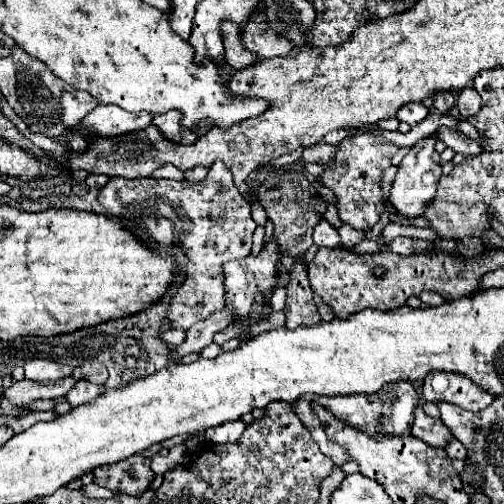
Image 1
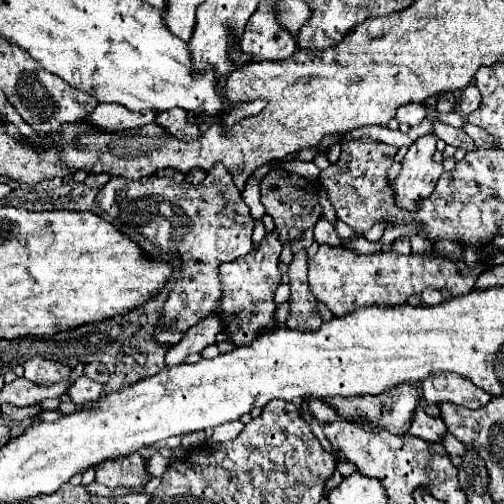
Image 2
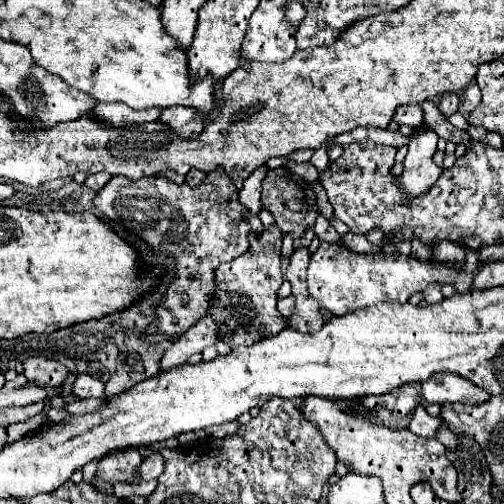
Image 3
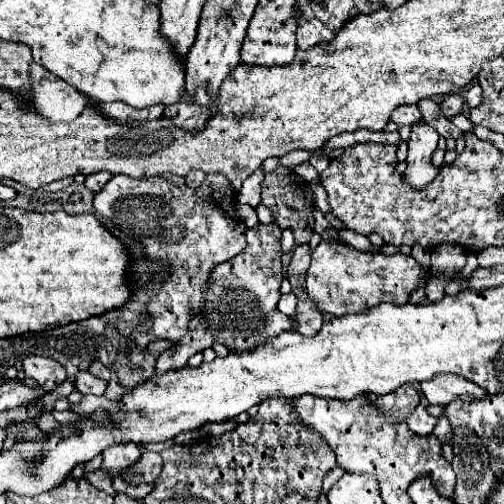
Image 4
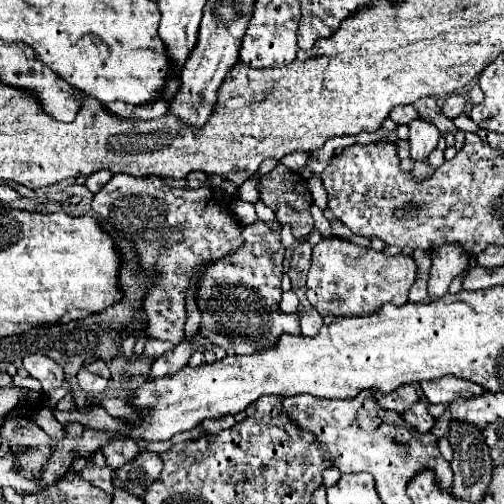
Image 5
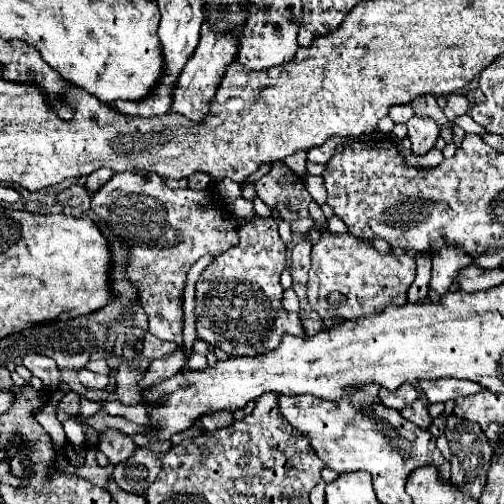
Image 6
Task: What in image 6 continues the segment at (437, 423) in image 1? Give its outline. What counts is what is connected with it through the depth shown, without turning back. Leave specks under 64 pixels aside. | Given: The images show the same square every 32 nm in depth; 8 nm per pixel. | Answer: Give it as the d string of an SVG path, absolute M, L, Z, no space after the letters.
M418 398L416 402L412 402L408 408L404 408L404 412L400 412L408 422L412 422L412 424L416 424L418 428L422 428L422 430L428 430L428 426L432 424L432 418L430 418L430 414L428 414L428 404L426 404L426 400L422 400L422 398Z

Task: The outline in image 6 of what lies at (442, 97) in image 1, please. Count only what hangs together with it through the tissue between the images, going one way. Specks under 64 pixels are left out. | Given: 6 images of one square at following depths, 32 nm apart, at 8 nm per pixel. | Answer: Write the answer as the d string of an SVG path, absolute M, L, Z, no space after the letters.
M450 94L448 96L448 102L444 106L446 118L450 122L454 122L458 116L462 116L466 112L468 112L468 100L466 100L466 96L462 96L462 94Z

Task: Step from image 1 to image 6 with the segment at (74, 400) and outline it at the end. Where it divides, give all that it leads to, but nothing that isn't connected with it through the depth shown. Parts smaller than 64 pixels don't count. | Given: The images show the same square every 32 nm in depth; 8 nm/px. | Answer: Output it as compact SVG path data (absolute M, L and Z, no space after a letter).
M82 368L82 370L78 372L78 380L80 380L80 384L82 384L84 388L88 388L88 390L104 390L104 388L108 386L108 376L94 374L94 372L86 370L86 368Z

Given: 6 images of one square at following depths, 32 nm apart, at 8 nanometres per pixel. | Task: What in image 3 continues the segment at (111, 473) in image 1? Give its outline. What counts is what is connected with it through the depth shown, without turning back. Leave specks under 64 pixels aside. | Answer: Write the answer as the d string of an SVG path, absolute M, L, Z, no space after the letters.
M124 452L124 456L108 456L108 460L100 460L96 476L100 482L106 484L118 484L118 482L126 482L126 484L134 484L138 482L134 478L138 466L142 464L142 456L140 452Z

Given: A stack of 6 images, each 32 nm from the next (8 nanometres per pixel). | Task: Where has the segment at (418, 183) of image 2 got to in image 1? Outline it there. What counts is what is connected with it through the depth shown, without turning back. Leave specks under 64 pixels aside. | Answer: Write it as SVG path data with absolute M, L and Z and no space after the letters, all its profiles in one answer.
M422 138L420 142L416 142L416 146L410 148L410 152L406 154L406 158L402 160L402 164L398 168L396 180L394 180L392 190L390 190L390 202L396 208L396 212L402 214L402 216L406 216L406 218L422 216L424 214L424 208L436 196L436 186L438 186L438 180L442 176L442 168L440 168L440 164L434 164L432 162L434 144L436 144L436 140Z

